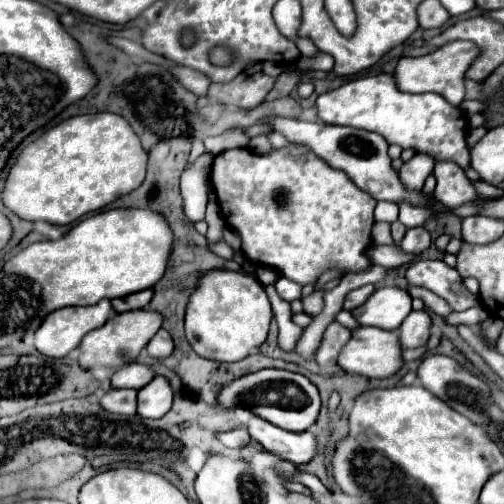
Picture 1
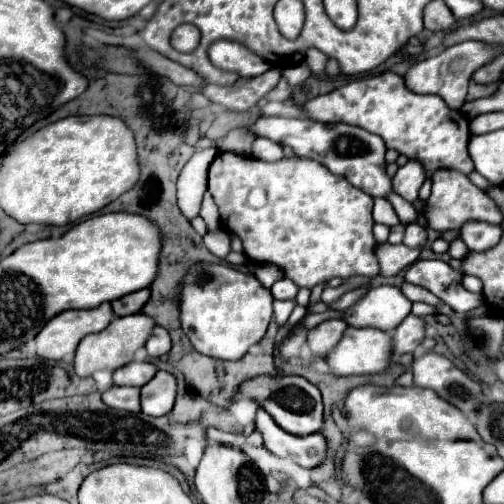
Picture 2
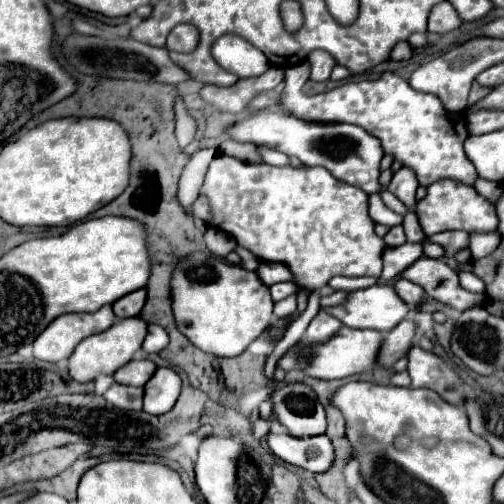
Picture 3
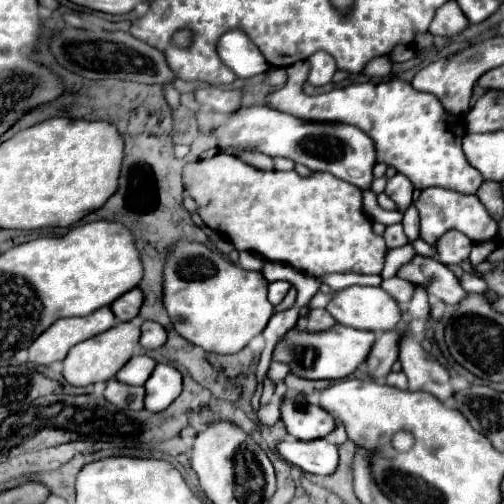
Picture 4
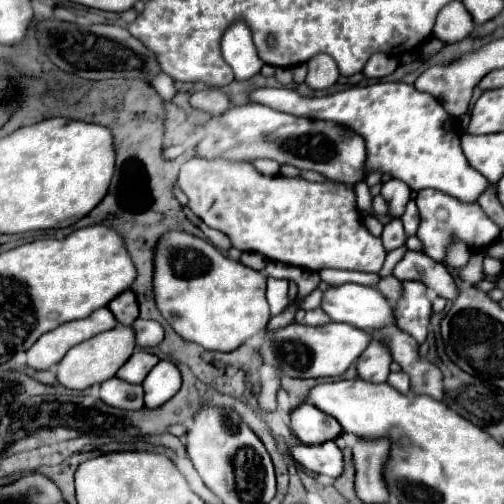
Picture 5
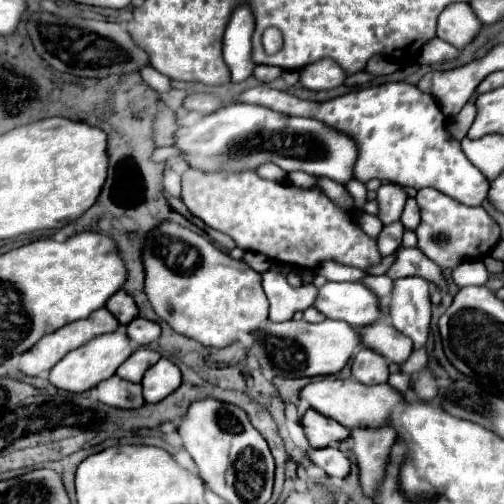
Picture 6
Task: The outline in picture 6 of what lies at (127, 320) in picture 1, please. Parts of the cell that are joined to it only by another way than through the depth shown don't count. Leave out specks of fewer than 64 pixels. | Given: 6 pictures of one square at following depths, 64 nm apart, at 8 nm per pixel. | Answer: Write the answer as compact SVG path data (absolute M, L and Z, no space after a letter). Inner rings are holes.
M118 328L116 332L108 332L108 334L100 334L96 338L92 338L90 342L86 342L84 346L68 352L52 370L50 370L50 382L56 388L62 390L70 390L70 392L84 392L90 390L94 386L98 386L102 380L110 378L116 374L118 366L132 354L132 346L128 340L128 334L124 328Z

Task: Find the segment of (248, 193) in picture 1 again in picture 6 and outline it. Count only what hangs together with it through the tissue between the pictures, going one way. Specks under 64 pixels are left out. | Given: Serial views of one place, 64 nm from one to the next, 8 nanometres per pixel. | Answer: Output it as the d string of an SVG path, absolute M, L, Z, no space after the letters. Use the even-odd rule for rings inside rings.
M188 168L182 172L182 202L190 213L204 220L214 230L228 234L238 248L260 252L270 260L278 260L288 266L318 268L322 262L338 262L368 270L380 264L382 256L376 246L376 238L370 238L354 222L352 214L334 204L318 186L300 188L294 184L282 184L260 178L256 172L200 172L200 168Z

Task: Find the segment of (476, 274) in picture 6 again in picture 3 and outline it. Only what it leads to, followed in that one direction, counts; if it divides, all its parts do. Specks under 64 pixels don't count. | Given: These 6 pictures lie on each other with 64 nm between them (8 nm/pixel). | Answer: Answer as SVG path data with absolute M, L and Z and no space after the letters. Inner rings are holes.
M494 230L494 232L470 232L468 240L470 240L468 248L472 252L472 258L480 258L480 256L490 254L500 244L500 232L498 230Z

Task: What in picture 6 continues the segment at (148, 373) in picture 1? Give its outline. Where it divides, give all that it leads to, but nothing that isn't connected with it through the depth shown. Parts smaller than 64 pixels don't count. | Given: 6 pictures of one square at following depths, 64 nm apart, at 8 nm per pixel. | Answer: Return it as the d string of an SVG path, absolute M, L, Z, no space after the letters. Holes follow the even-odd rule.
M138 348L118 370L116 374L124 380L130 380L130 382L140 382L144 372L154 366L156 362L160 360L160 354L156 350L150 350L150 348Z

